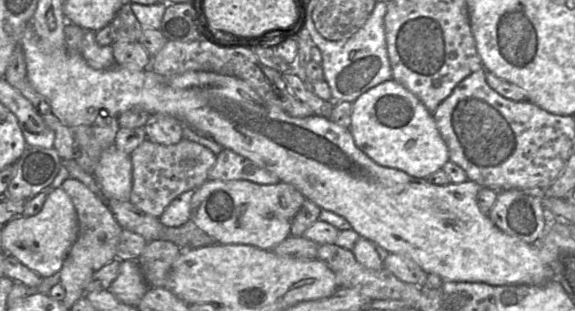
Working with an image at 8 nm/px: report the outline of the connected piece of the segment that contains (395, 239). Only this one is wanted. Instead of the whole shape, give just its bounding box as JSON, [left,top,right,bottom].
[20,23,553,286]

